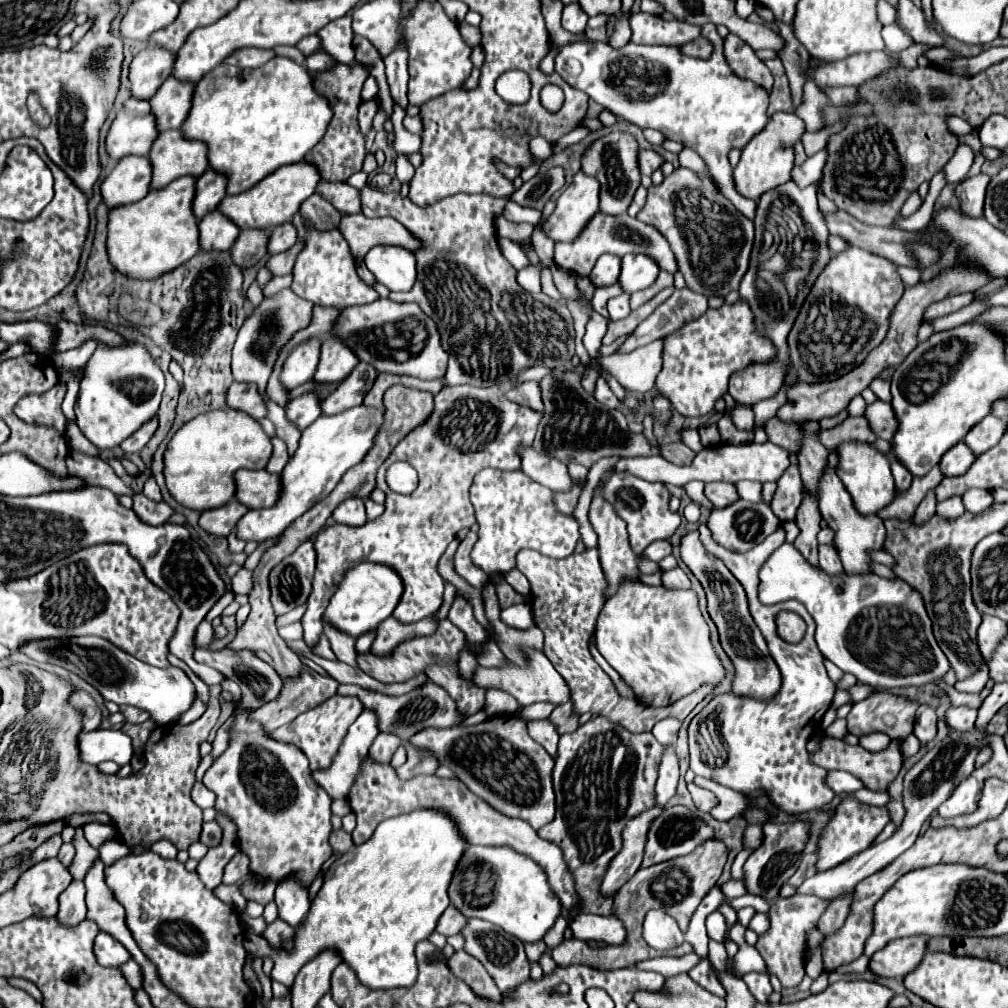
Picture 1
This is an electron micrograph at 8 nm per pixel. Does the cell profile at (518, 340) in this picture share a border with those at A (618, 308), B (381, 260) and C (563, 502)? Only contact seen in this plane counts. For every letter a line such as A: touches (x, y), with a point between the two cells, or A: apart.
A: apart
B: touches (416, 271)
C: apart

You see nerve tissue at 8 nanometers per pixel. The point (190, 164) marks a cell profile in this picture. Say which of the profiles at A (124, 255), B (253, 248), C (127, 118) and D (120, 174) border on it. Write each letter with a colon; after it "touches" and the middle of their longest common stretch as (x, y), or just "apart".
A: touches (173, 180)
B: apart
C: touches (151, 145)
D: touches (151, 172)

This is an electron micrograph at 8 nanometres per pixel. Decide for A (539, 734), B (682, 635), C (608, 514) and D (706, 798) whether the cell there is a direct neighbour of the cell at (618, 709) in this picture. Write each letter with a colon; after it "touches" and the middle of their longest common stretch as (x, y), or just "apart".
A: apart
B: touches (676, 701)
C: touches (603, 571)
D: apart

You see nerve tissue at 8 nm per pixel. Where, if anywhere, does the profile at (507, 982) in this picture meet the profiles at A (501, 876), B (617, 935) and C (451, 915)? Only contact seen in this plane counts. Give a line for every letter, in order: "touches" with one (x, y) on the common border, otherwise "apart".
A: touches (499, 927)
B: apart
C: touches (464, 925)

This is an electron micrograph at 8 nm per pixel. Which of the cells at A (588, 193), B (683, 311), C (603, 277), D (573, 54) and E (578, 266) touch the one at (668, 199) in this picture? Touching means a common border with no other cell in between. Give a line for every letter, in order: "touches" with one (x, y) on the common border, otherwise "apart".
A: apart
B: touches (697, 292)
C: apart
D: touches (730, 201)
E: touches (665, 239)

